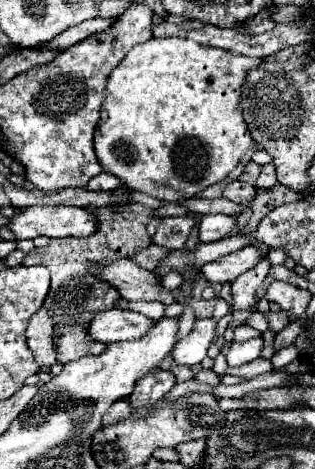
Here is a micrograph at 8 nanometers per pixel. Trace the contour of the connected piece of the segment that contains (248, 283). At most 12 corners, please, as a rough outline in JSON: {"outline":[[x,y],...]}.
{"outline":[[262,258],[232,282],[234,310],[254,308],[256,290],[268,276]]}

